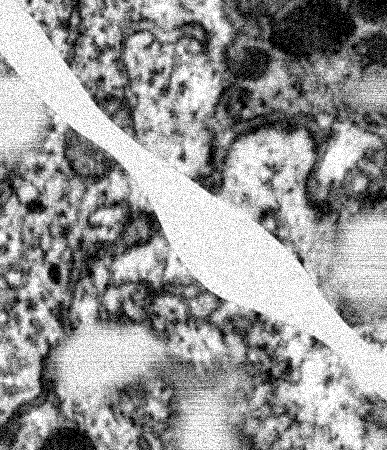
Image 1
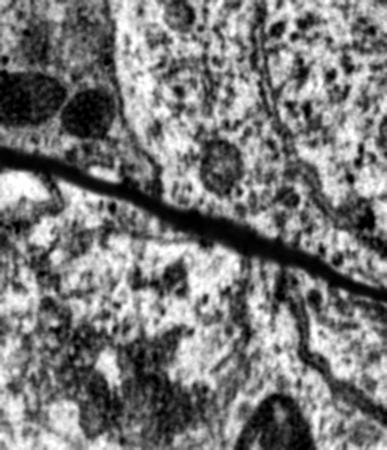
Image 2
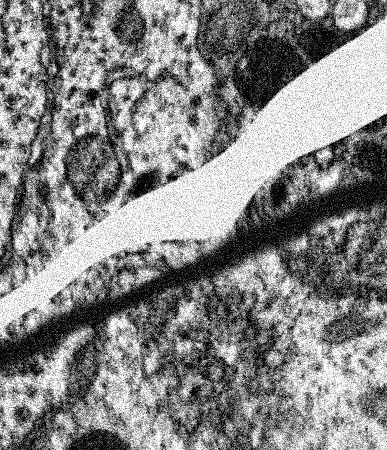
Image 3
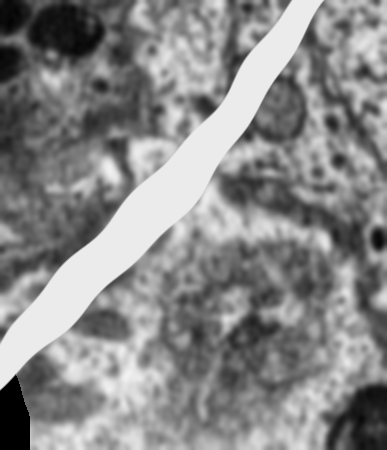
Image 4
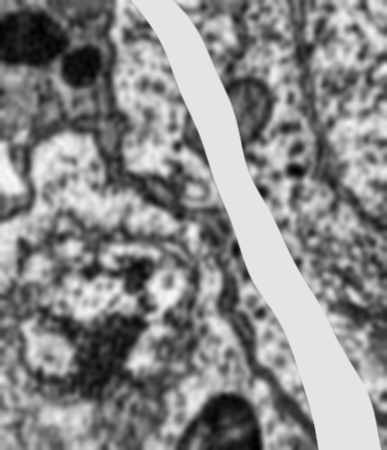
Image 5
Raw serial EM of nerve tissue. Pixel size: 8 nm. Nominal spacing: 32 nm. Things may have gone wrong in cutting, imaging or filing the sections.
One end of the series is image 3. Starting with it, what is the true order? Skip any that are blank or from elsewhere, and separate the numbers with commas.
3, 4, 1, 5, 2

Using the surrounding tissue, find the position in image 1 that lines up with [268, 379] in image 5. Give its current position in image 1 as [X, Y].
[24, 410]

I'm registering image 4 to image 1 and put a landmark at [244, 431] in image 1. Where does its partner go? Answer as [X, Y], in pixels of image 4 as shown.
[188, 399]

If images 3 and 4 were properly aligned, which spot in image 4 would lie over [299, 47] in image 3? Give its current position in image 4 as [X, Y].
[31, 15]

